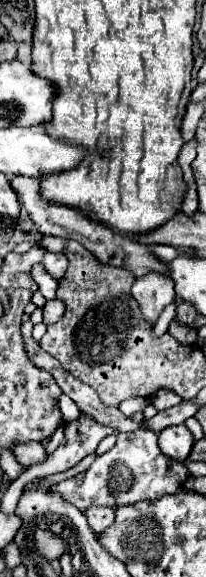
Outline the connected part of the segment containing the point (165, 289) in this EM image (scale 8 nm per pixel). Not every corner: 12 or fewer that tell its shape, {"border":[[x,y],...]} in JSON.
{"border":[[160,271],[136,277],[132,295],[154,325],[176,299],[174,281]]}

